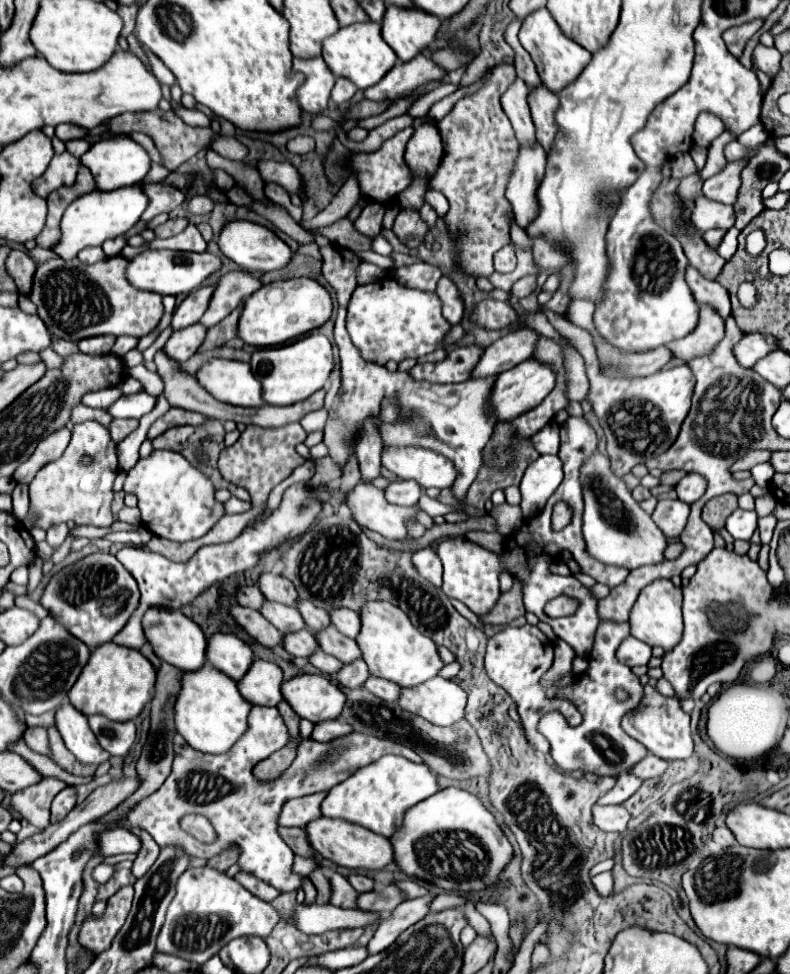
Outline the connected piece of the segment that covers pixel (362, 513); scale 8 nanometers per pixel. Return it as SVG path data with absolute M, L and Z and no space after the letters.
M358 484L346 498L346 504L352 510L354 520L388 540L406 540L408 538L408 520L416 520L420 508L402 508L388 504L384 500L384 490L372 484Z

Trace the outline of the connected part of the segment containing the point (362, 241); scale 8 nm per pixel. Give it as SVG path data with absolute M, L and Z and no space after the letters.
M340 218L334 224L324 226L324 228L314 228L312 232L328 238L332 244L336 244L340 248L348 248L348 250L370 250L370 238L358 234L354 230L354 226L350 224L348 218Z

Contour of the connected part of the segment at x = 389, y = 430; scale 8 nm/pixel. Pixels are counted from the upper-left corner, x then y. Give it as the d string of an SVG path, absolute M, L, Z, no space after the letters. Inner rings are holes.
M338 308L336 326L334 326L334 340L340 348L342 358L342 386L338 392L338 404L334 414L326 422L324 430L324 444L328 446L330 458L344 468L350 456L354 454L354 444L360 436L360 430L368 418L374 420L376 428L380 430L380 438L384 448L394 446L420 446L424 450L432 450L450 458L458 470L458 478L452 486L456 498L462 498L474 478L478 476L480 462L482 462L482 448L486 446L494 418L486 408L488 390L492 388L496 376L466 380L460 384L432 384L428 380L412 380L408 372L388 372L384 366L368 364L360 358L356 346L350 342L346 332L346 308ZM382 400L394 400L400 412L400 418L394 422L382 422Z

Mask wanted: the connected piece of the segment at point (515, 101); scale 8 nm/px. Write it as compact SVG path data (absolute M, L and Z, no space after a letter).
M516 78L508 90L502 94L500 102L502 102L502 108L506 112L506 116L510 118L512 126L514 126L514 132L516 132L516 138L524 144L530 144L534 138L534 124L532 124L532 118L530 118L530 108L528 108L528 102L526 102L526 94L528 94L528 86L524 80Z

